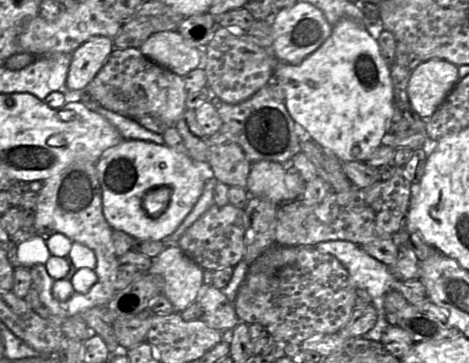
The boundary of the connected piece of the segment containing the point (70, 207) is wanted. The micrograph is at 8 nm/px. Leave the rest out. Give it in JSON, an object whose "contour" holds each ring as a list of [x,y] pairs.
{"contour":[[[89,161],[73,162],[57,174],[43,181],[43,186],[38,192],[38,200],[35,208],[35,220],[32,229],[37,236],[43,237],[45,240],[49,237],[51,238],[54,234],[64,235],[71,242],[81,243],[89,247],[93,250],[96,257],[96,267],[94,269],[94,273],[96,275],[95,284],[87,293],[84,294],[74,292],[72,288],[71,296],[65,301],[60,301],[54,297],[53,286],[55,279],[48,273],[44,264],[35,264],[29,268],[32,285],[38,291],[43,306],[49,309],[52,316],[63,320],[69,316],[83,314],[90,308],[107,305],[116,292],[117,272],[120,264],[112,244],[113,229],[108,224],[102,211],[101,188],[97,177],[95,163]]]}

